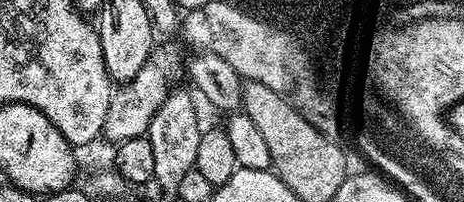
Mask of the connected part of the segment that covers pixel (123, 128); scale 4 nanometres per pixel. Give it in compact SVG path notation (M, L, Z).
M173 47L152 48L150 57L138 70L137 76L129 83L118 86L111 94L109 111L103 125L104 138L120 143L129 137L144 135L147 132L149 121L153 113L157 111L161 103L171 92L169 81L173 81L183 75L183 59L180 59L178 51Z

